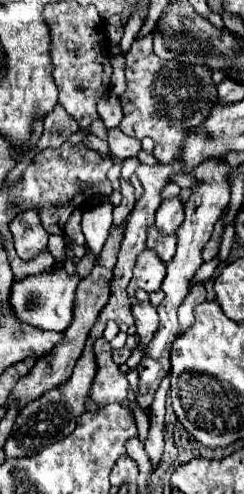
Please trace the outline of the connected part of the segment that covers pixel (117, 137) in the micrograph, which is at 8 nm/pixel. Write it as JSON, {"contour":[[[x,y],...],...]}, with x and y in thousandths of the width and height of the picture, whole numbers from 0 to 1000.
{"contour":[[[463,257],[463,261],[447,261],[447,298],[455,298],[455,314],[471,314],[480,322],[504,326],[520,318],[561,318],[570,314],[578,285],[496,269],[488,257]]]}

